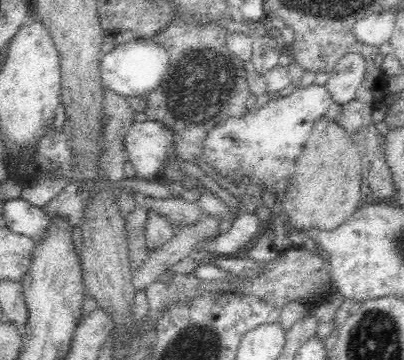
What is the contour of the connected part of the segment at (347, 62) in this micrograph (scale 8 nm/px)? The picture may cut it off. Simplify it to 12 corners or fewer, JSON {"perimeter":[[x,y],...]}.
{"perimeter":[[361,54],[338,59],[325,85],[346,106],[363,83]]}

